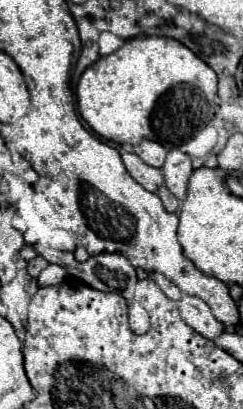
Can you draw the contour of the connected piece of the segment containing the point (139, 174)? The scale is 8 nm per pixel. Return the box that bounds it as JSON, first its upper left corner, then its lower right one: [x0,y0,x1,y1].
[121,152,163,192]

